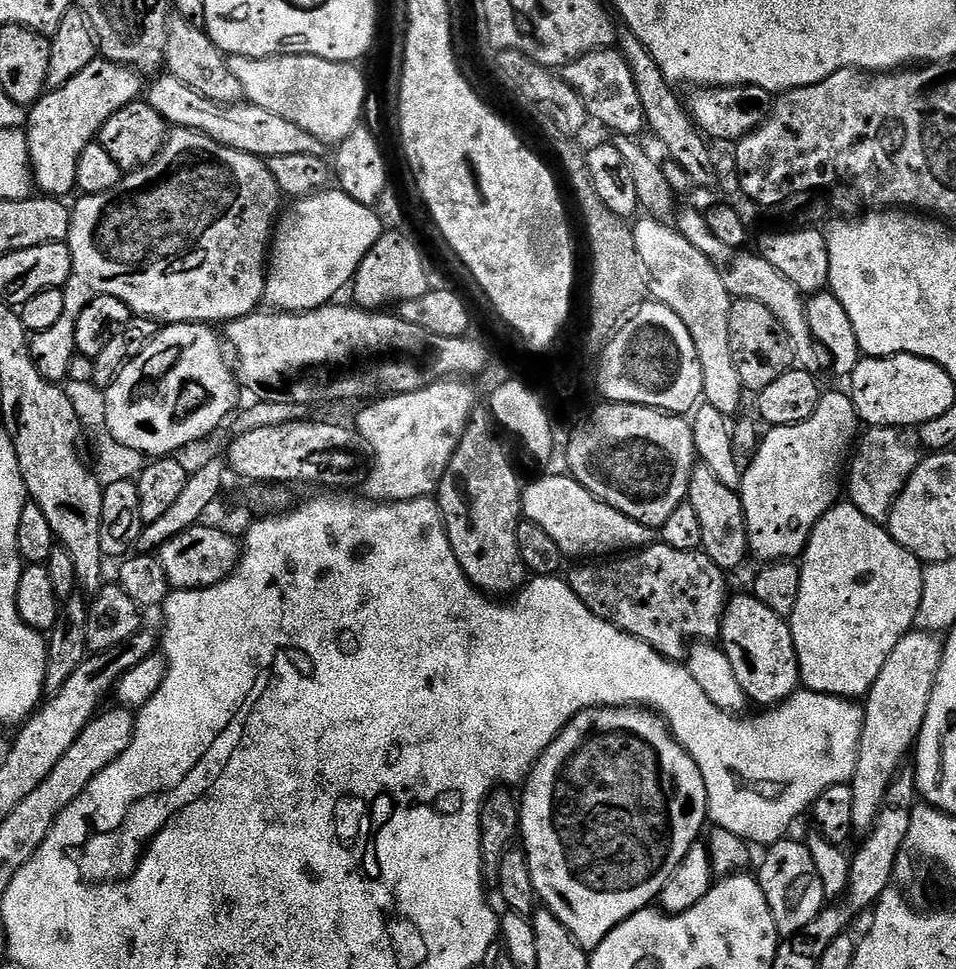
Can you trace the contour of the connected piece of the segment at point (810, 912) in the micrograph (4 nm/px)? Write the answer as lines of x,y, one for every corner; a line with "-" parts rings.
785,838
771,845
765,851
768,853
758,871
762,894
766,896
770,914
774,916
774,926
784,938
810,926
810,922
814,922
816,915
826,907
822,878
818,878
818,866
814,866
814,858
810,858
808,845
792,839

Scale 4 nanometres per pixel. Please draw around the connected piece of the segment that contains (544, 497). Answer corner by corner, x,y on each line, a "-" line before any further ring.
567,474
544,476
533,484
525,483
520,493
520,510
523,519
534,522
534,526
542,526
542,530
546,530
546,534
554,538
554,546
558,546
561,557
564,558
608,558
613,553
624,554
629,550
639,550
654,540
653,529
606,506
573,476

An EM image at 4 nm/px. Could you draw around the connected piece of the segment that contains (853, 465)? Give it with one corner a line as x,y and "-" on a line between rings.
869,427
867,431
859,437
846,468
846,496
866,518
884,522
892,513
894,502
902,494
910,474
920,465
922,456
916,453
917,445
912,445
899,428

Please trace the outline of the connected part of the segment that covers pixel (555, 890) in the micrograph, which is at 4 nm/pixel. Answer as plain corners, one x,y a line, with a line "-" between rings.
639,706
627,708
588,708
580,712
556,735
554,742
544,751
536,765
533,766
524,788
524,800
519,801
520,831
519,839
524,839
522,851
530,868
530,878
534,882
539,903
549,908
554,918
568,931
571,936
583,946
585,950
597,948
610,934
610,930
617,928
626,918
635,912
649,907
659,897
662,886
666,886
666,878
674,874
678,862
686,858
692,845
701,839
700,831
708,820
708,795
706,782
702,782
702,774
690,758
690,754
672,737
668,725
655,712

